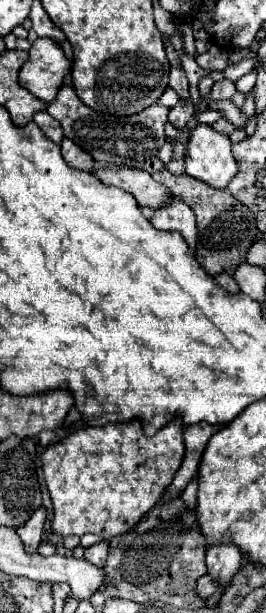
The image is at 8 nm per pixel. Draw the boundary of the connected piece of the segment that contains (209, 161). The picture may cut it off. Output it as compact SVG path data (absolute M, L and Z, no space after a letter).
M212 126L194 128L188 140L186 174L224 190L238 174L238 162L232 156L232 142L228 136L216 132Z

